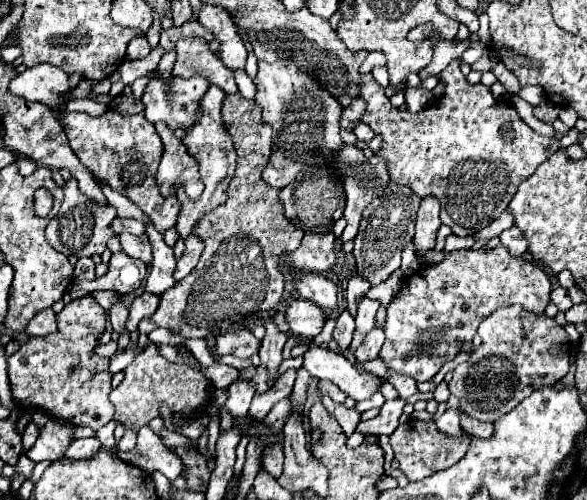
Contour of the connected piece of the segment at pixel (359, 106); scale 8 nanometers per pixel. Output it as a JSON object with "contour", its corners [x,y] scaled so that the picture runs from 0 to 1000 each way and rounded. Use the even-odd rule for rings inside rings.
{"contour":[[[606,196],[593,216],[583,220],[583,240],[579,240],[579,252],[603,264],[606,248],[613,248],[613,232],[620,232],[620,200]]]}

